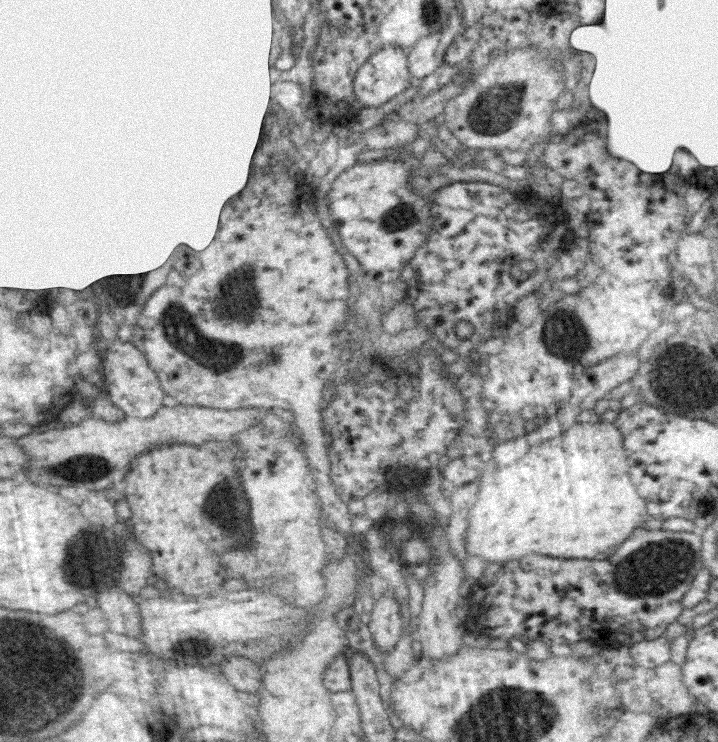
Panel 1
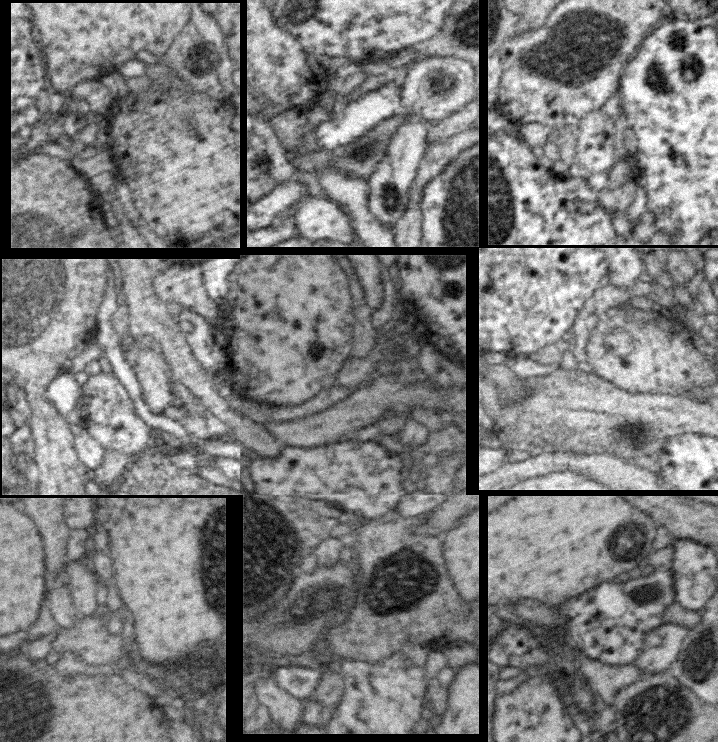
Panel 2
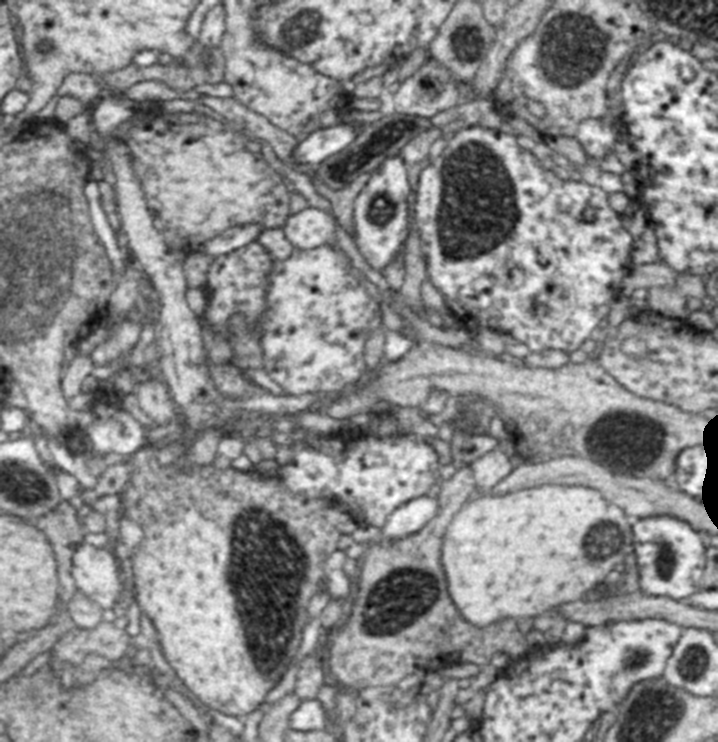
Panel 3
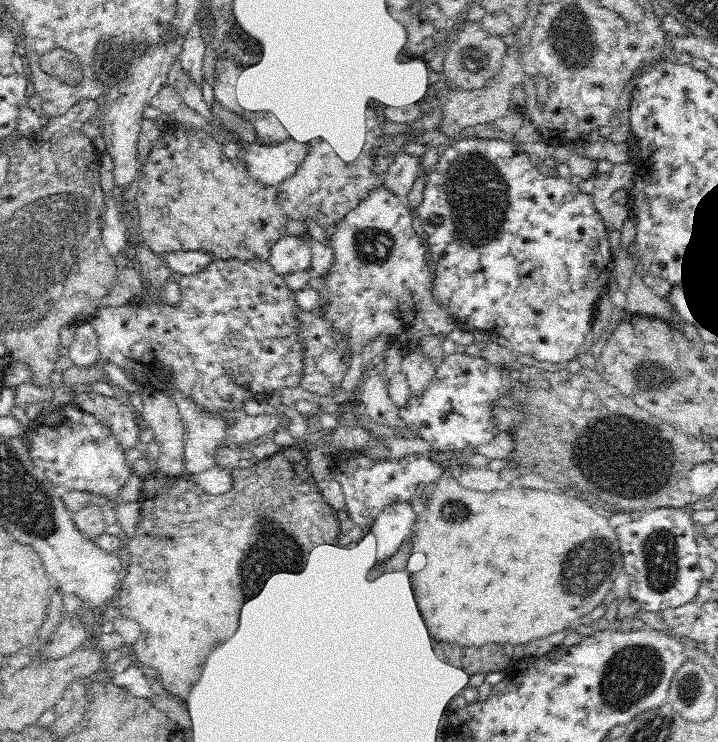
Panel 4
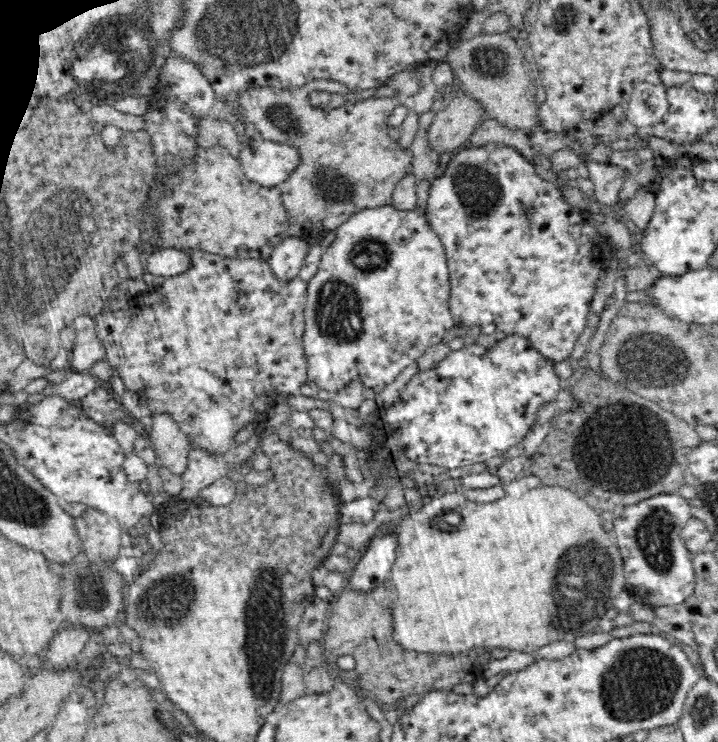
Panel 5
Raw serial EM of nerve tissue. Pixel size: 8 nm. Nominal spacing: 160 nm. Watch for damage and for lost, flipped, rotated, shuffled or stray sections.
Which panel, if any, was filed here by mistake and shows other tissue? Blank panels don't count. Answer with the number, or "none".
none

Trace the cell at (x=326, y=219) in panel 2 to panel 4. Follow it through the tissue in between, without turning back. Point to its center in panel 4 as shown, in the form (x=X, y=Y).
(x=292, y=253)

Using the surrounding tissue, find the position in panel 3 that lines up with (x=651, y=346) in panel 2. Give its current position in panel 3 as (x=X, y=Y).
(x=663, y=352)

